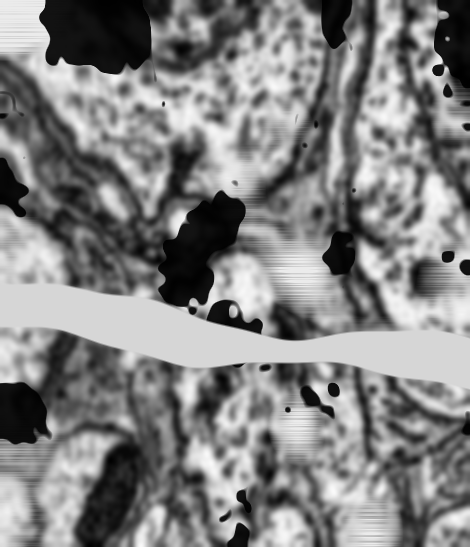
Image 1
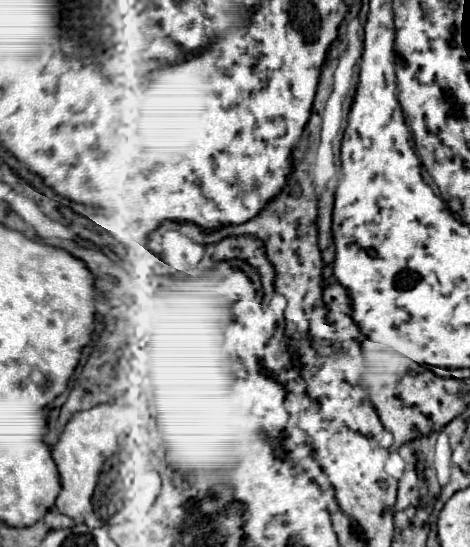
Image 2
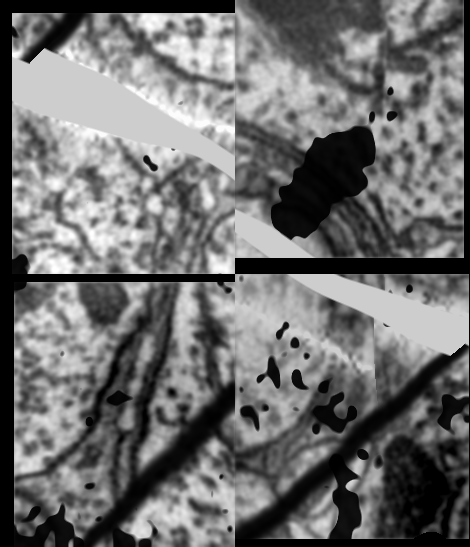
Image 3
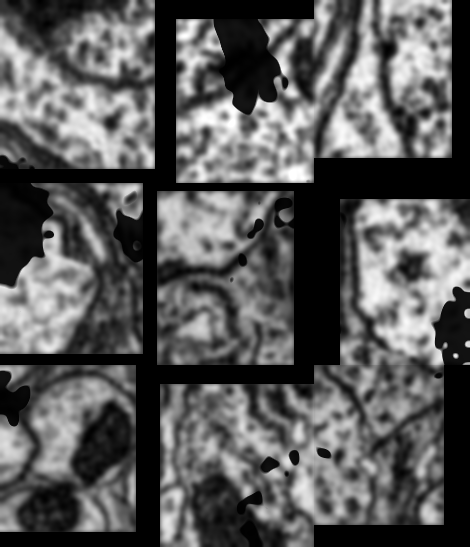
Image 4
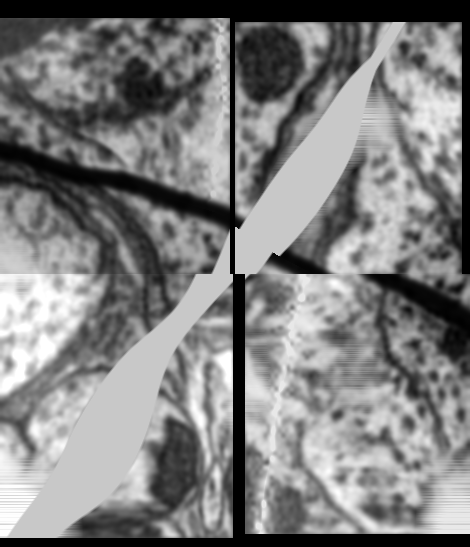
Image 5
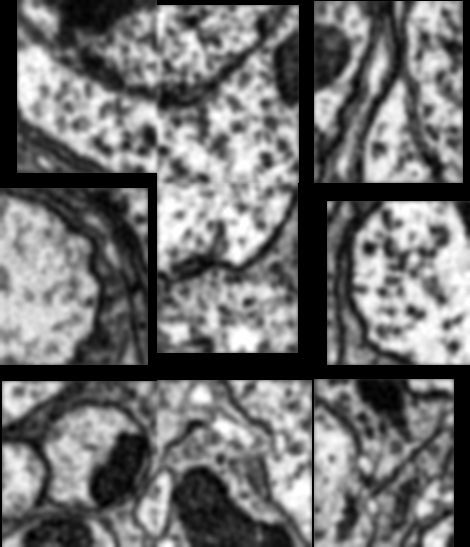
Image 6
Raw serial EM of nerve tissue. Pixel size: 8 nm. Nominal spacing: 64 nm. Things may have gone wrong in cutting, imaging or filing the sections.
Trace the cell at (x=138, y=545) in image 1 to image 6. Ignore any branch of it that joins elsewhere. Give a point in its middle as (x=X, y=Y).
(x=155, y=510)

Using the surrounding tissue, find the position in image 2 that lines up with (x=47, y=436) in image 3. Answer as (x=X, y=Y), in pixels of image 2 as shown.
(x=259, y=184)

